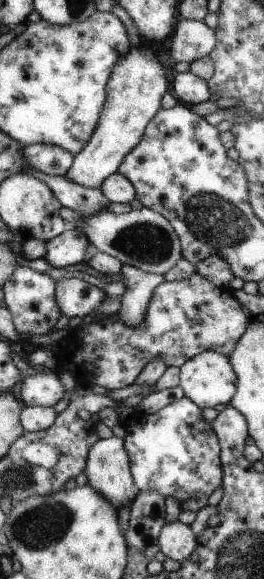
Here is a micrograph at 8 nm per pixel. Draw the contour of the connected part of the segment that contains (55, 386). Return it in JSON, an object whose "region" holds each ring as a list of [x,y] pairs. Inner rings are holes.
{"region":[[[58,369],[43,371],[22,381],[20,397],[27,406],[53,407],[65,395]]]}

